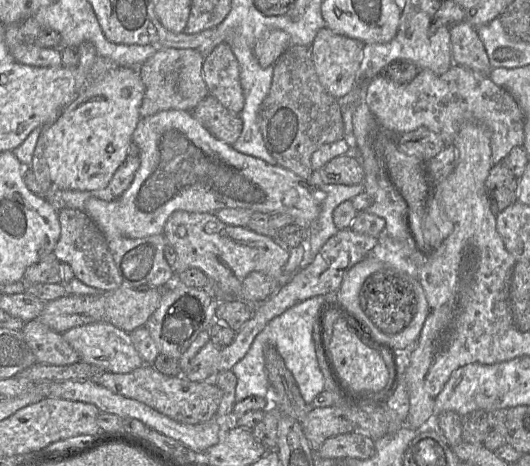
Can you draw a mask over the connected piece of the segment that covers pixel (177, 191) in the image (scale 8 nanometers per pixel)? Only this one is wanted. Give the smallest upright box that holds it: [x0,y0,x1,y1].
[84,109,323,239]

